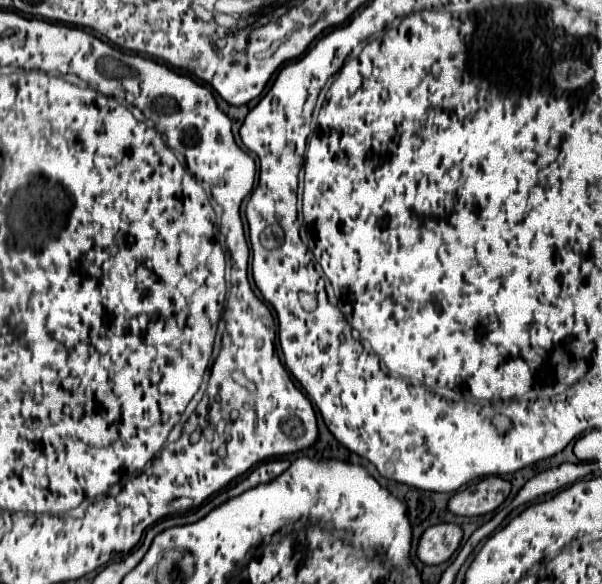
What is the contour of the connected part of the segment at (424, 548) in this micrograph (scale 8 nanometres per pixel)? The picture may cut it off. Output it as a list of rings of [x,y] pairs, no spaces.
[[[440,523],[434,527],[428,527],[420,541],[416,555],[424,565],[440,565],[458,549],[462,539],[462,529],[454,523]]]

